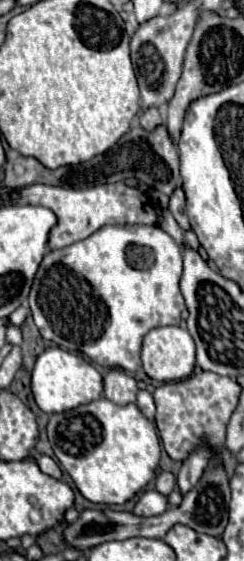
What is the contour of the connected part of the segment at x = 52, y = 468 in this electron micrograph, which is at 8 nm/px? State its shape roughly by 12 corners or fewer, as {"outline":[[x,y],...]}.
{"outline":[[37,454],[39,468],[53,476],[61,478],[59,465],[51,456]]}

